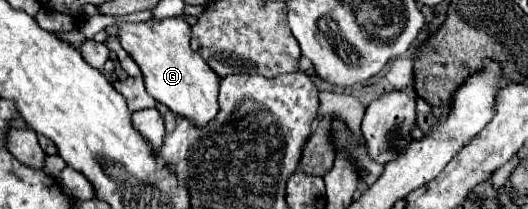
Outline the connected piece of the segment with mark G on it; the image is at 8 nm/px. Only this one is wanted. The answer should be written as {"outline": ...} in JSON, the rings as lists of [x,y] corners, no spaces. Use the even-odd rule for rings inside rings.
{"outline":[[[184,17],[156,19],[148,21],[116,23],[122,49],[136,61],[144,75],[144,83],[148,93],[170,107],[174,113],[198,123],[206,125],[218,113],[218,83],[220,77],[206,65],[206,61],[190,49],[190,25]]]}

